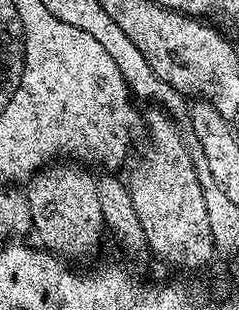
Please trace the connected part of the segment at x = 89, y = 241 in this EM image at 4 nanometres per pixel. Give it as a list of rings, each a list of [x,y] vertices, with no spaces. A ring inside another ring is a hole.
[[[55,161],[32,175],[25,187],[34,238],[39,238],[46,250],[68,261],[97,254],[105,236],[96,176],[86,170],[90,171],[79,161]]]

